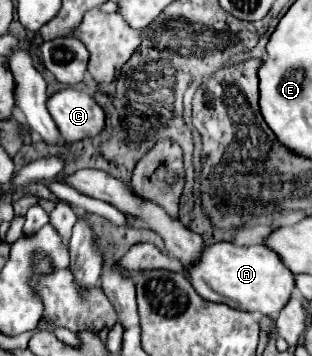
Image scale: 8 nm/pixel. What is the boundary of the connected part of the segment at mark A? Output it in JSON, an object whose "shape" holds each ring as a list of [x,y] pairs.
{"shape":[[[218,242],[204,250],[204,256],[188,268],[190,280],[194,290],[206,298],[206,284],[224,296],[220,302],[246,312],[260,312],[264,316],[276,316],[292,298],[292,292],[296,288],[292,270],[282,262],[282,258],[268,248],[266,244],[256,246],[236,246],[230,242]]]}

